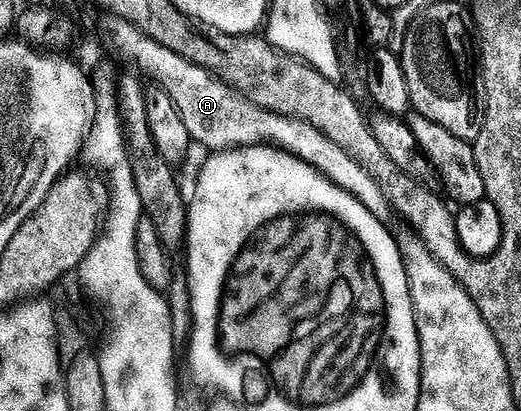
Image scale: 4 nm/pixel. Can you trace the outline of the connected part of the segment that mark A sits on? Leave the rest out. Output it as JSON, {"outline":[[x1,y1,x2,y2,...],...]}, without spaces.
{"outline":[[144,38,138,43,134,58,137,68,151,81,161,84,172,95,177,111,184,121,187,136,208,148,208,151,234,150,236,147,273,146,290,155,302,159,305,163,319,169,326,167,344,167,346,150,338,142,332,141,310,122,276,114,251,101,247,92,239,90,225,80,217,78,212,85,212,72,206,77,202,69,198,71,186,65,186,58,160,45,152,39]]}

